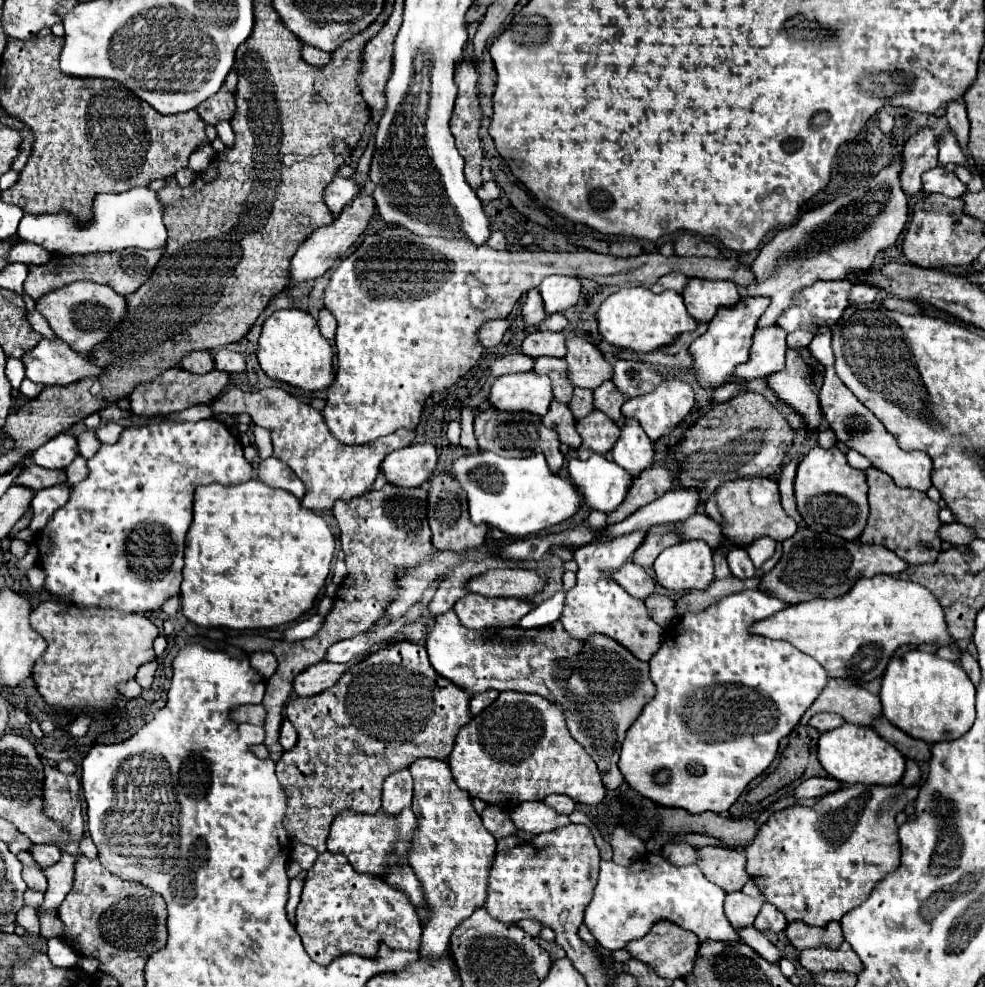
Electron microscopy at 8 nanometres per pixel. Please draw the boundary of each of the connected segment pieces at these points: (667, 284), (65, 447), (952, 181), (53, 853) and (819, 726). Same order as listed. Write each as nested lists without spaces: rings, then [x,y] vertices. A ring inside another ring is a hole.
[[[672,272],[672,274],[662,276],[650,290],[652,290],[654,294],[660,294],[660,292],[664,292],[664,290],[674,290],[674,292],[680,294],[680,292],[684,290],[686,282],[688,282],[688,278],[686,278],[684,274],[680,274],[680,272]]]
[[[58,434],[50,438],[32,454],[32,462],[42,468],[66,468],[78,456],[78,440],[72,434]]]
[[[944,166],[924,172],[922,180],[924,180],[924,192],[928,194],[938,192],[948,198],[960,198],[966,192],[966,186],[958,180],[958,176],[954,172],[948,172]]]
[[[44,844],[44,846],[32,846],[30,848],[30,854],[32,858],[36,860],[36,864],[40,864],[42,868],[48,868],[48,866],[54,866],[58,860],[60,860],[60,848],[54,846],[54,844]]]
[[[822,712],[822,714],[814,714],[814,716],[810,718],[810,724],[812,724],[818,732],[828,732],[828,730],[840,728],[842,724],[846,724],[846,720],[844,720],[842,716],[838,716],[838,714],[826,714],[826,712]]]

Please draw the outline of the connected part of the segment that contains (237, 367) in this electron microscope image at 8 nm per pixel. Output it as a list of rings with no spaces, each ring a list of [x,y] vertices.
[[[218,350],[214,356],[214,362],[216,362],[216,370],[228,372],[228,374],[236,374],[236,372],[246,370],[246,362],[244,362],[242,354],[232,352],[232,350]]]

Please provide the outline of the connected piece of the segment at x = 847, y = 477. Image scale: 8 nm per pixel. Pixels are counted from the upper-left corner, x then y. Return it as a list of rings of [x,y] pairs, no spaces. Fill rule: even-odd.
[[[812,448],[798,464],[794,496],[798,512],[806,526],[814,532],[832,530],[846,540],[854,540],[862,534],[869,516],[868,486],[863,470],[852,468],[846,454],[838,448]]]

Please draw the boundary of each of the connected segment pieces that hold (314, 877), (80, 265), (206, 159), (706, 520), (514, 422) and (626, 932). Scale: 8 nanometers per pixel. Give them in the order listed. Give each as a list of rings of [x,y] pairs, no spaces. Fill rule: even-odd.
[[[326,850],[318,854],[314,868],[306,872],[302,898],[296,908],[296,932],[314,962],[330,964],[342,954],[374,958],[380,944],[418,950],[422,924],[404,892],[388,886],[378,876],[356,872],[346,856]]]
[[[122,250],[122,252],[112,252],[112,254],[90,254],[90,256],[62,256],[62,254],[52,254],[50,260],[42,266],[28,264],[28,278],[24,282],[24,292],[32,298],[38,300],[40,296],[66,286],[76,280],[90,280],[96,284],[106,284],[114,288],[114,292],[126,296],[132,294],[136,288],[140,288],[148,276],[152,274],[154,266],[158,264],[162,256],[162,250]]]
[[[206,143],[197,148],[190,156],[188,167],[192,168],[194,172],[202,172],[206,170],[212,160],[214,159],[215,152],[211,143]]]
[[[696,512],[694,516],[690,516],[688,520],[682,520],[676,524],[676,530],[682,534],[684,540],[704,540],[710,548],[718,548],[724,542],[722,530],[718,528],[718,524],[714,524],[714,520],[710,520],[710,516],[706,516],[704,512]]]
[[[488,408],[488,410],[476,414],[474,432],[476,432],[476,440],[478,440],[480,450],[488,450],[488,452],[494,452],[498,456],[514,456],[514,458],[542,452],[554,474],[564,464],[564,456],[560,452],[558,432],[554,432],[552,428],[546,428],[542,424],[542,418],[536,416],[536,414],[530,414],[530,412],[502,412],[502,410],[496,410],[496,408]]]
[[[650,854],[630,866],[618,866],[602,860],[594,896],[586,906],[584,924],[592,936],[596,936],[600,946],[608,950],[620,950],[628,942],[646,936],[652,925],[662,920],[680,924],[680,928],[694,932],[700,942],[736,942],[740,936],[722,910],[724,896],[726,892],[706,880],[698,866],[678,868],[656,854]]]

